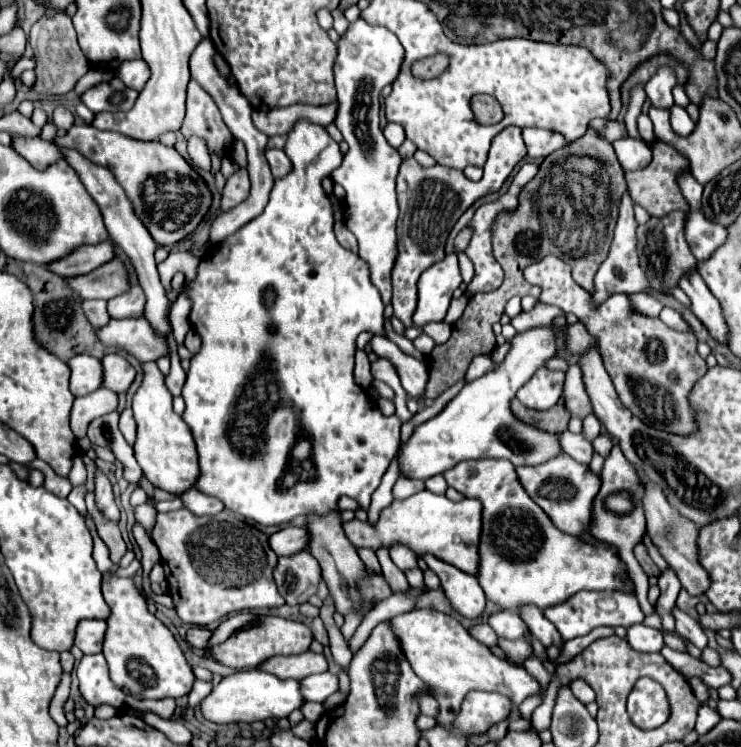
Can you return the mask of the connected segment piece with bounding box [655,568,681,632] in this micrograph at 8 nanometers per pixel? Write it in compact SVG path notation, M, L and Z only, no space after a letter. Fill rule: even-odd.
M667 568L667 570L661 572L661 576L659 576L659 588L661 588L661 596L659 596L659 600L657 600L659 606L655 606L655 610L657 610L657 612L661 614L661 618L663 618L663 628L669 630L669 632L673 632L673 630L675 630L675 620L673 620L673 616L671 616L671 610L673 610L673 606L675 606L677 594L679 594L679 590L681 590L681 582L679 582L675 570Z

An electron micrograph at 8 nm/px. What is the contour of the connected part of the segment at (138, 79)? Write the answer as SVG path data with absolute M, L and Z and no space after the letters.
M137 58L137 60L127 60L119 66L119 78L131 86L133 90L143 90L143 86L147 84L147 78L149 78L149 66L147 62L143 62L143 58Z

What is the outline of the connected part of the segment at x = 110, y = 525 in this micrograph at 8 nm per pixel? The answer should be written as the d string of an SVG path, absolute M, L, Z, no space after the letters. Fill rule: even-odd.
M87 492L85 494L85 504L89 510L89 516L93 518L95 526L97 526L97 534L101 540L105 540L107 548L109 548L110 559L114 564L118 564L123 554L125 554L127 547L121 536L117 522L107 520L95 506L95 494Z

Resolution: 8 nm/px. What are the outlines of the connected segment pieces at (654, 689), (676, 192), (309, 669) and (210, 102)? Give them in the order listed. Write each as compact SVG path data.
M641 678L629 694L627 712L635 726L643 730L659 728L670 716L669 702L663 687L651 678Z
M655 140L651 164L645 166L643 170L637 170L637 172L625 172L627 188L629 188L633 202L643 206L647 212L651 212L651 216L657 216L657 218L661 218L663 214L675 212L675 210L689 210L687 200L683 198L679 184L677 184L677 176L681 172L689 172L687 158L683 158L683 154L679 154L675 148L671 148L671 144Z
M311 650L297 654L297 656L273 656L271 660L263 662L259 670L265 670L279 680L303 680L311 674L327 672L327 660L323 654L315 654Z
M189 82L187 88L187 116L181 126L185 138L197 134L207 140L209 152L217 152L221 159L230 149L234 138L225 126L215 100L195 82Z

